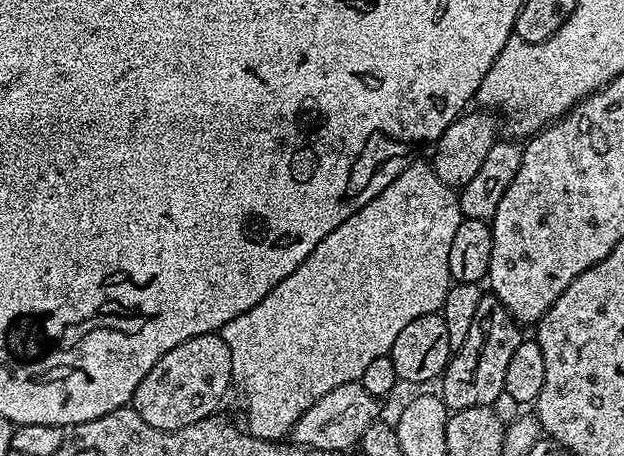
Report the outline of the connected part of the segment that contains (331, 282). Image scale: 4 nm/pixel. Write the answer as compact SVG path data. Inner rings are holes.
M412 161L394 181L385 185L385 189L381 189L381 193L377 193L377 197L373 197L373 201L369 201L369 205L357 209L357 213L353 213L349 221L341 221L341 225L337 225L337 229L333 229L333 233L329 233L329 237L325 237L325 241L321 241L317 249L313 249L313 253L309 253L309 257L305 257L305 261L301 261L301 265L297 265L297 269L289 273L289 277L285 277L285 281L273 285L267 296L257 301L257 305L253 305L253 309L241 313L241 317L223 326L221 334L225 345L229 345L231 354L231 378L237 391L239 387L240 393L243 394L243 407L247 410L245 427L250 435L258 439L282 440L290 434L291 428L303 416L305 409L309 409L309 405L317 405L317 401L321 401L325 393L337 389L337 385L360 382L369 364L377 361L377 357L390 355L393 341L397 341L401 329L405 329L409 321L417 321L417 317L442 312L443 302L453 282L449 273L449 249L453 245L457 225L461 225L463 220L459 191L445 185L445 181L441 181L441 177L437 177L437 173L431 168L430 162Z

